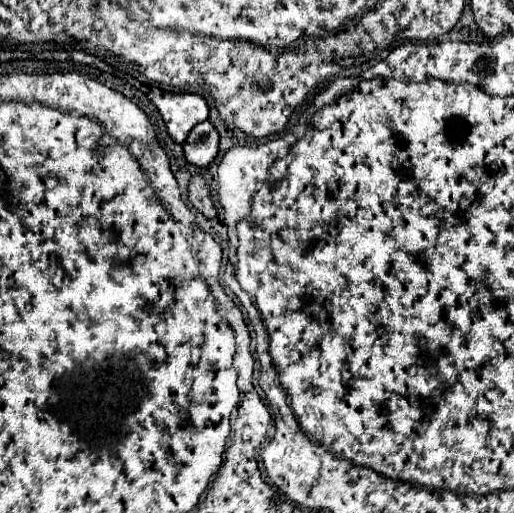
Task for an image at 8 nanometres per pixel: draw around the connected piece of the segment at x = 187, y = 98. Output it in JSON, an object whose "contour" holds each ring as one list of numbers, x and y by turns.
{"contour":[[157,86,145,88,149,100,159,108,169,136,181,144,189,130,207,120,207,100,197,94,163,94]]}

